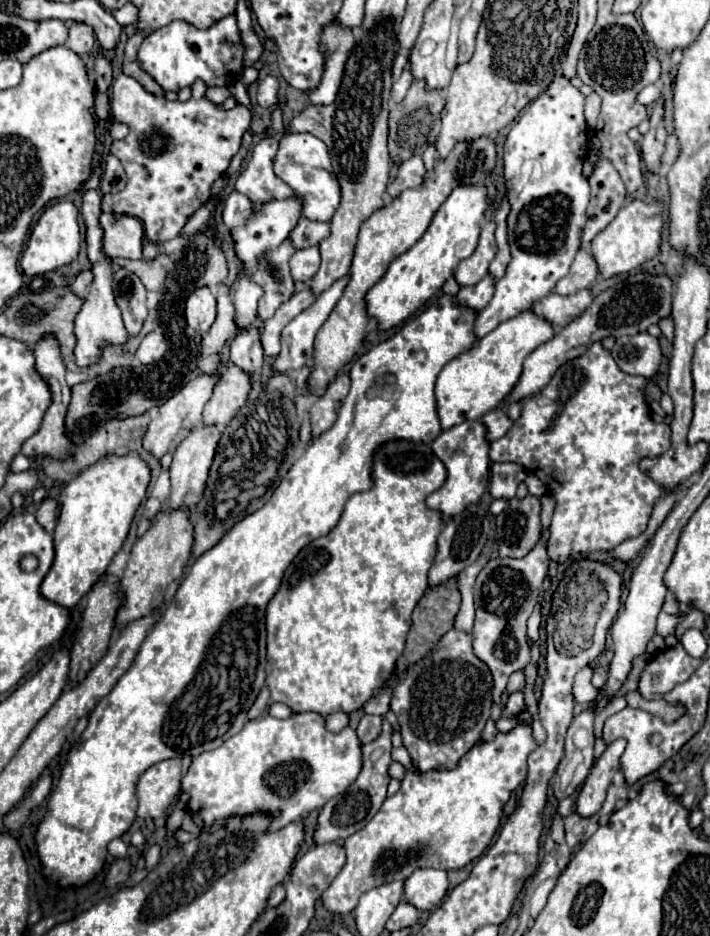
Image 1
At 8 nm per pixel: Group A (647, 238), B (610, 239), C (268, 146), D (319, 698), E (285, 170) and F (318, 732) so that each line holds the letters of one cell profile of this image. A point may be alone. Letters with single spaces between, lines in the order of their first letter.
A B
C
D
E
F

